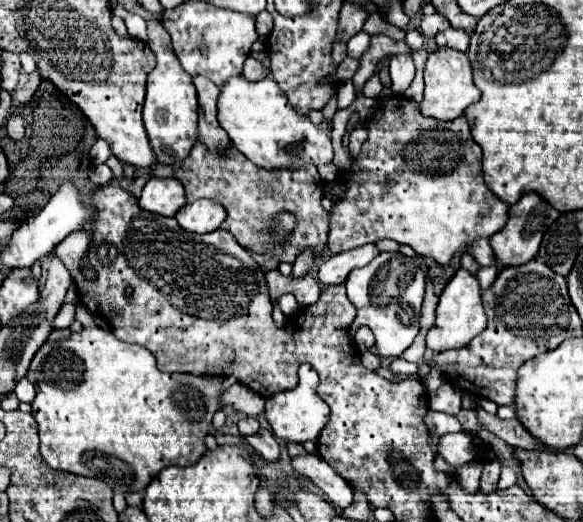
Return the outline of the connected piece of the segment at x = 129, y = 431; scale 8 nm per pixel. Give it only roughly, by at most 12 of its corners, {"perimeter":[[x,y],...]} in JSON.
{"perimeter":[[101,330],[31,360],[43,460],[143,492],[189,466],[219,404],[265,400],[165,374]]}

